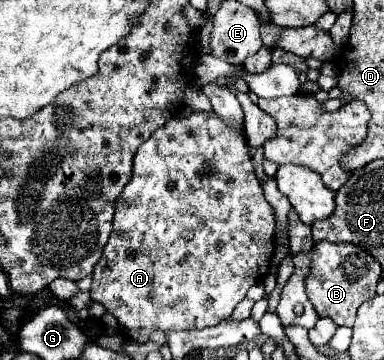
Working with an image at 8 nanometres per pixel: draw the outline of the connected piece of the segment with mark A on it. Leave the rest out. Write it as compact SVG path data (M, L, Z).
M191 113L189 117L173 117L163 127L159 127L137 151L133 161L133 177L121 191L115 203L115 215L113 215L113 231L109 235L109 241L103 249L103 257L93 269L93 285L91 285L91 297L105 305L105 309L115 315L119 321L119 327L127 333L131 341L147 343L151 333L161 331L185 331L185 329L203 329L217 325L219 321L227 319L235 305L245 299L247 289L255 283L259 283L265 273L269 273L271 257L273 257L273 229L275 229L275 217L271 211L271 205L265 201L261 183L257 181L253 173L253 165L249 159L249 149L245 143L243 133L235 127L227 127L227 123L213 115L213 113Z

